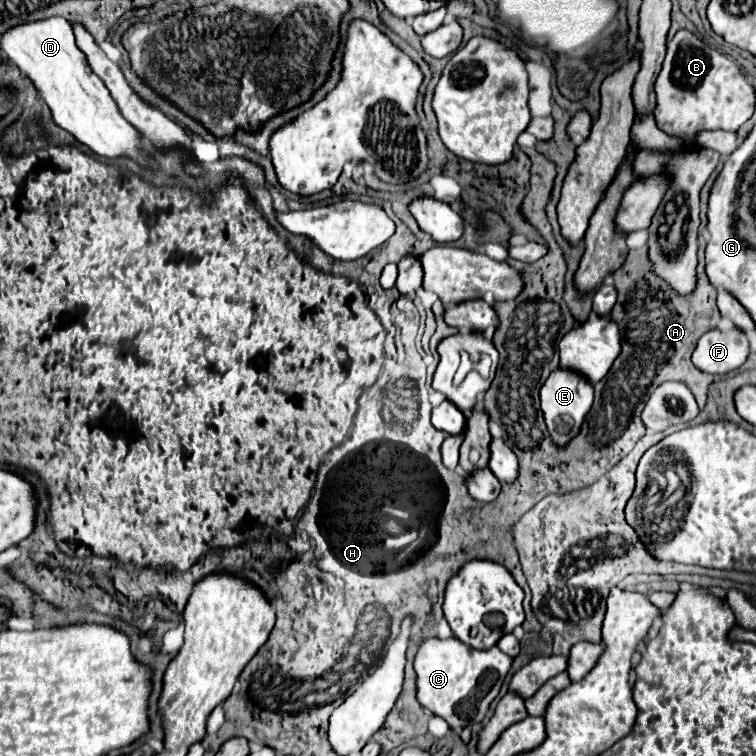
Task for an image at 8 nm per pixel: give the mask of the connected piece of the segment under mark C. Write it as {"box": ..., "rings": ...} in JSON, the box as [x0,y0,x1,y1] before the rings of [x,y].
{"box":[414,637,512,733],"rings":[[[428,637],[420,643],[414,657],[418,703],[442,717],[454,731],[460,733],[464,725],[474,725],[484,719],[492,699],[498,695],[502,681],[510,671],[510,665],[512,659],[498,647],[478,651],[460,643],[456,637]]]}

